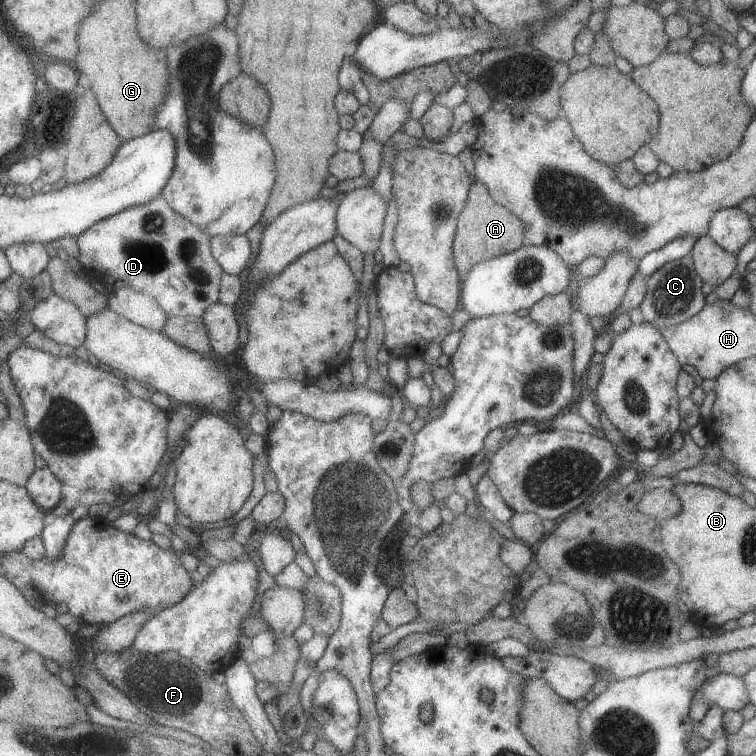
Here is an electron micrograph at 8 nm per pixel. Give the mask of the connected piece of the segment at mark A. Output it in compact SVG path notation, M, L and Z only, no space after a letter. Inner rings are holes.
M476 180L470 188L470 201L458 222L458 232L454 242L455 262L462 280L479 264L521 250L526 245L526 226L523 219L513 214L506 206L495 202L489 188Z

